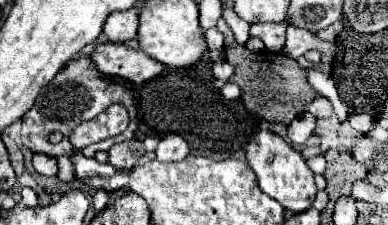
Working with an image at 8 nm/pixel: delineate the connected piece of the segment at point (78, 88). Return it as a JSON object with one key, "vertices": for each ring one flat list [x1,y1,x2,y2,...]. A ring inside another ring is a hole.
{"vertices":[[78,56,74,60,70,60,56,76,54,80,44,86,32,106,32,110,28,110,22,118,22,144,32,150,32,152,44,152,48,156,66,156,68,158,68,136,70,132,86,122,86,120,92,120,94,116,98,116,100,112,104,112,110,104,124,104,128,114,130,114,130,124,128,128,114,136,114,138,108,138,108,140,102,140,98,144,92,144,90,148,84,148,82,154,86,158,94,158,94,154,98,150,108,150,112,144,116,142,124,142,124,140,130,140,134,138,134,130,138,129,137,119,137,106,134,104,134,96,131,90,124,88,122,84,114,84,114,82,106,82,100,72,92,66,92,62,88,60,88,56],[50,132,60,132,64,138,62,142,58,144,50,144,48,140,48,134]]}

